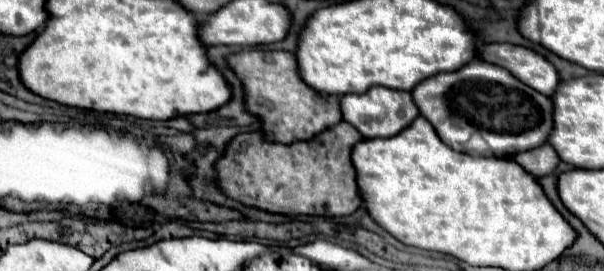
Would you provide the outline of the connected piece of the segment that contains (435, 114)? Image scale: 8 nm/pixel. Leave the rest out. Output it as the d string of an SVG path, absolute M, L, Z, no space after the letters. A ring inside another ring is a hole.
M475 59L459 71L433 75L433 79L421 81L411 91L419 113L429 119L441 141L451 149L463 153L471 149L487 157L509 157L547 141L553 127L551 99L501 69L503 67ZM477 147L483 149L477 151Z

